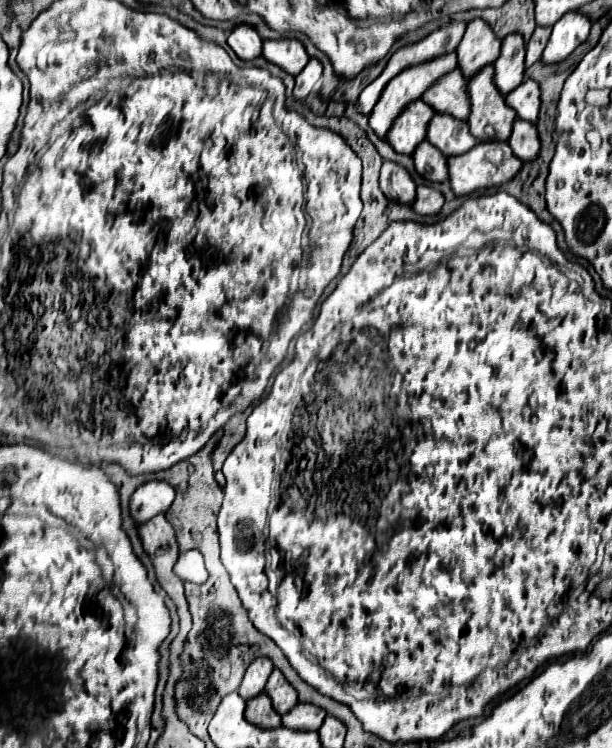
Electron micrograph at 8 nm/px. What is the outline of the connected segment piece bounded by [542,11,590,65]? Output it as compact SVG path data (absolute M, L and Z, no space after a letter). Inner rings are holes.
M578 11L566 13L554 27L548 39L548 45L542 53L546 65L564 61L580 43L586 41L590 33L590 19Z

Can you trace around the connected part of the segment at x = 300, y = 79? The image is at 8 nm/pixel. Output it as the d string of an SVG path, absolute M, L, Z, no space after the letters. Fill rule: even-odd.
M312 57L312 59L308 61L308 67L302 69L302 71L296 75L294 97L296 97L296 99L306 99L308 93L316 87L320 75L322 75L322 63L320 63L316 57Z

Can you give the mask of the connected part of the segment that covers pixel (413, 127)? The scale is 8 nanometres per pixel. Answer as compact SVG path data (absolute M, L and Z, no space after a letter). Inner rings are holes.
M422 99L410 103L398 119L394 119L394 127L390 127L388 143L398 151L398 153L408 153L416 149L416 145L426 137L426 125L432 119L434 109L426 105Z

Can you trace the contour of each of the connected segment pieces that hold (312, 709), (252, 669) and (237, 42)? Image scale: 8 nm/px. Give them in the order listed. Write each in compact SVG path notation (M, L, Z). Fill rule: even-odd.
M298 703L292 711L282 717L282 725L288 729L302 729L302 731L318 731L326 711L322 707L310 703Z
M256 657L250 667L246 669L246 675L242 679L242 685L238 689L238 693L242 695L242 699L254 699L264 691L264 685L272 673L274 665L268 657Z
M248 23L236 25L228 35L228 45L236 51L236 55L244 61L250 61L262 53L262 39L256 29Z

